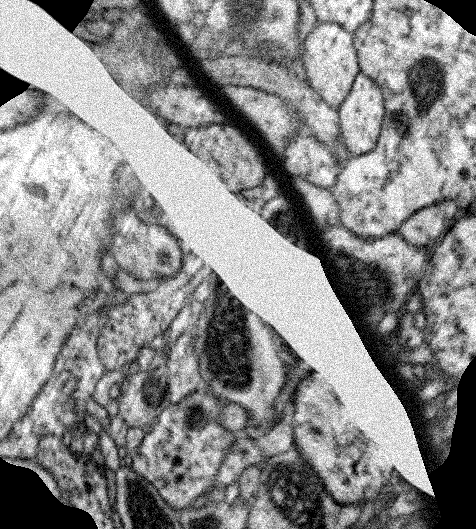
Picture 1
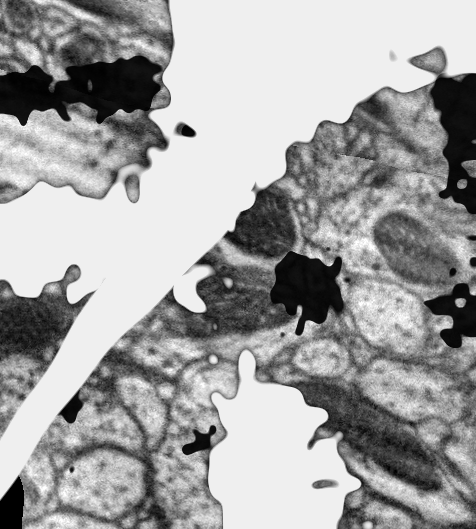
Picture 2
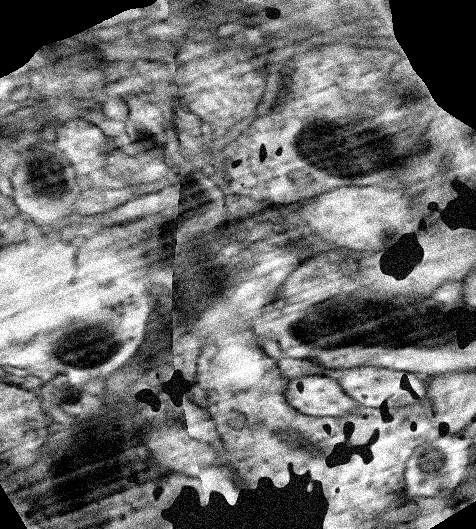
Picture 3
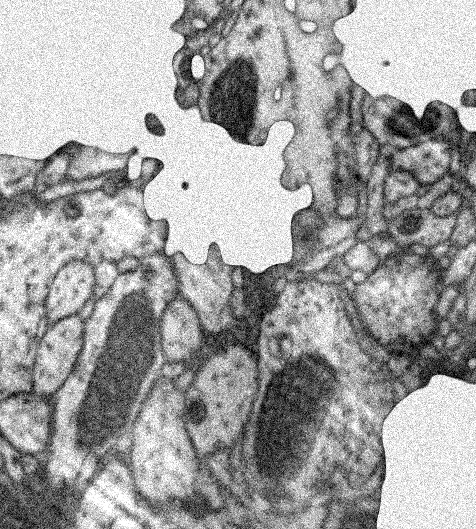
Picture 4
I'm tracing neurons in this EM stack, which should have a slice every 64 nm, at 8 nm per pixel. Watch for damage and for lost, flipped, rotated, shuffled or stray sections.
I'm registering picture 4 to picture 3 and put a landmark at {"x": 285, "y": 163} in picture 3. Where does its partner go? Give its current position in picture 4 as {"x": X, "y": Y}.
{"x": 299, "y": 338}

